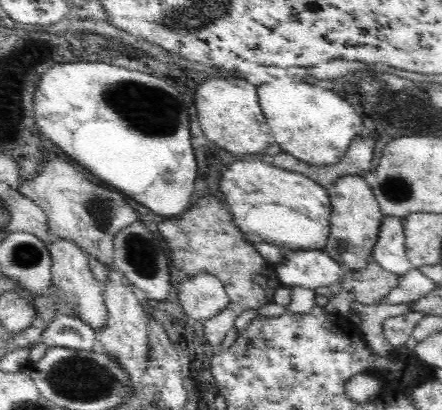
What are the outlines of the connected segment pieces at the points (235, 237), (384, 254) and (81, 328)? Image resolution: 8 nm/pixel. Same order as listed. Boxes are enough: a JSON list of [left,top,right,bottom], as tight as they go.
[[156,196,282,349],[373,217,413,275],[40,309,96,350]]

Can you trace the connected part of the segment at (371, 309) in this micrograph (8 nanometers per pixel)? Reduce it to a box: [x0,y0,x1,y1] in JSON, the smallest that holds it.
[350,302,410,358]

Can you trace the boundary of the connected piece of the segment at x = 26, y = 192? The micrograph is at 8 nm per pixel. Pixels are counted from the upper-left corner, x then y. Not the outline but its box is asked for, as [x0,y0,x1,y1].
[16,150,138,266]

